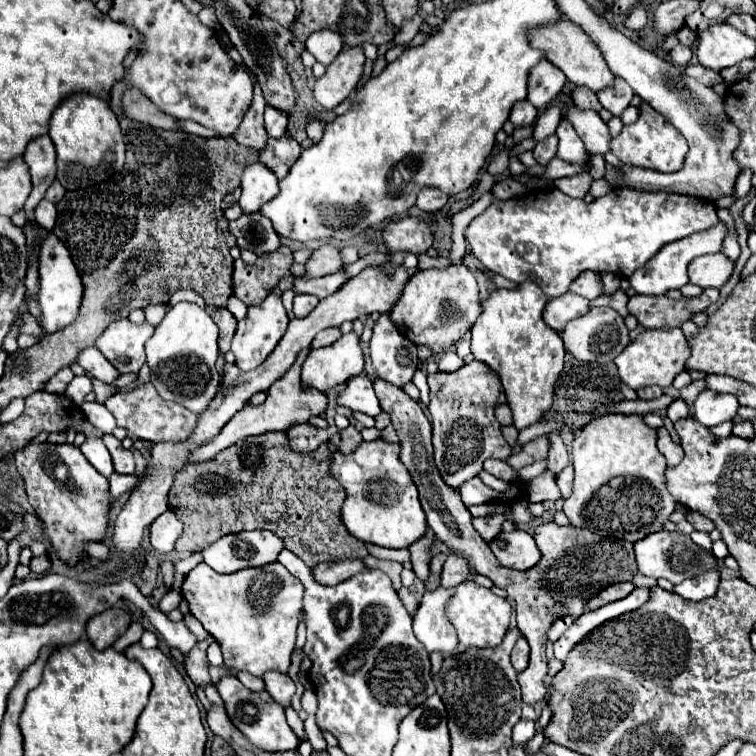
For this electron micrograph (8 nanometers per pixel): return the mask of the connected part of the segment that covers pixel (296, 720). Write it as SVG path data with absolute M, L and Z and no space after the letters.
M288 707L288 709L286 709L286 717L288 717L288 725L292 727L292 731L294 731L298 737L302 737L304 725L302 725L302 719L298 717L298 713L296 713L292 707Z

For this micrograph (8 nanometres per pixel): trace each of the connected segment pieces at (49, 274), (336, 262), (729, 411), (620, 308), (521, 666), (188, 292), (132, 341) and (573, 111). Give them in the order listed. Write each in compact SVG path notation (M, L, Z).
M50 231L46 239L42 241L42 251L40 251L40 307L42 307L42 329L46 333L54 333L58 329L64 329L70 325L80 309L84 285L82 277L64 247L64 243Z
M324 245L324 247L316 249L310 255L310 259L306 261L304 277L310 277L310 279L312 277L324 277L324 275L340 271L340 265L342 265L342 261L340 261L338 249L334 245Z
M702 391L694 401L696 421L706 427L720 425L724 421L732 421L738 411L738 399L734 395L716 393L716 391Z
M618 289L612 295L600 295L596 299L590 301L589 307L602 307L607 306L614 309L618 314L620 314L623 318L629 315L627 309L629 297L622 289Z
M520 637L520 641L516 643L516 647L512 651L512 665L514 665L516 673L522 673L528 667L528 655L530 655L530 647L528 647L526 639Z
M191 289L178 290L172 297L170 298L169 305L175 305L179 302L192 302L196 303L202 309L206 309L206 304L204 299L198 295L195 291Z
M120 319L104 329L94 341L94 347L98 347L120 373L136 373L144 365L144 343L152 333L154 327L148 323L136 325L128 319Z
M568 103L566 105L566 119L572 123L572 127L580 135L580 139L584 141L586 151L590 155L608 153L610 133L608 133L606 123L600 119L600 115L596 111L582 111L574 103Z

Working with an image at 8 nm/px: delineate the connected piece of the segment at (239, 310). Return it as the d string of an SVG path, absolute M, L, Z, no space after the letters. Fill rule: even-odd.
M236 297L228 299L226 309L228 309L236 319L244 319L244 317L246 317L246 305L244 305L240 299L236 299Z

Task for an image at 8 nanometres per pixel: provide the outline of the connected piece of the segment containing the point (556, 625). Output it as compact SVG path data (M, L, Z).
M570 615L556 619L556 621L552 623L552 627L548 629L548 640L552 641L552 643L556 642L556 639L572 625L572 621L574 621L574 617L570 617Z

